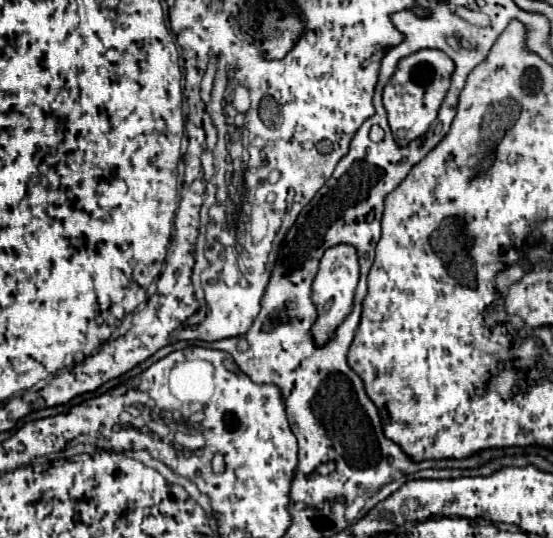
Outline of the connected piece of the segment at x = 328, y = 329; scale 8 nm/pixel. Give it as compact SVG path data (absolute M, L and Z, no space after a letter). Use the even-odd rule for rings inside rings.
M339 244L335 248L329 248L323 254L319 272L311 286L311 300L317 308L317 320L311 326L311 336L317 346L325 346L333 338L337 326L353 310L353 294L355 294L357 280L359 280L359 262L357 262L355 248L351 248L349 244Z

